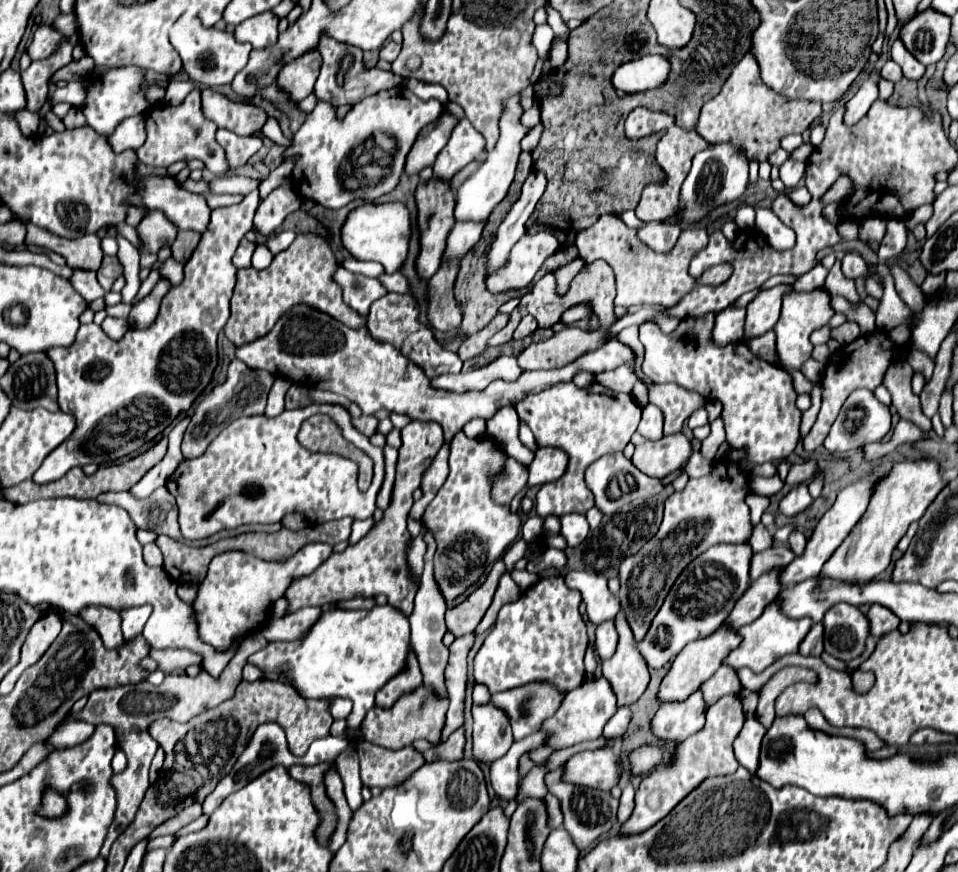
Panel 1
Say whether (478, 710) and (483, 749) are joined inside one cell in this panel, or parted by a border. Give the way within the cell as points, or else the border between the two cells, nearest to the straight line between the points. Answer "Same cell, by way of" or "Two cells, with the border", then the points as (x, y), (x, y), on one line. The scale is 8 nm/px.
Same cell, by way of (487, 730)

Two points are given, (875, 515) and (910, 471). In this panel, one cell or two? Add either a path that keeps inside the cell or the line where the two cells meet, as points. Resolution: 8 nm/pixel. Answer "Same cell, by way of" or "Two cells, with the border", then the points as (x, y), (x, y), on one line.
Same cell, by way of (884, 496)

